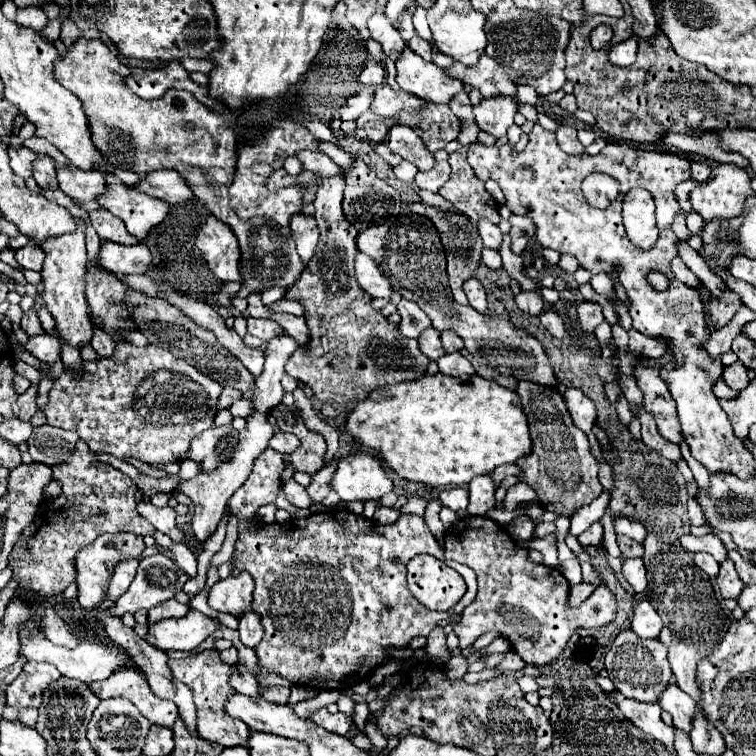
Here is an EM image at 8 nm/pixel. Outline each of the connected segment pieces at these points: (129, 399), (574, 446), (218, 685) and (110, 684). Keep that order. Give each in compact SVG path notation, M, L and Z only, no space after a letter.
M117 343L111 357L99 357L97 363L83 363L83 369L85 375L81 379L73 379L73 375L65 371L53 383L49 405L43 409L43 413L47 415L49 425L75 431L95 453L111 453L119 459L133 455L149 465L167 465L189 449L195 435L215 425L213 417L217 413L217 399L223 385L189 365L185 359L173 357L173 353L163 347L135 347L131 343Z
M519 381L517 393L521 397L521 407L529 417L533 439L533 451L517 461L521 467L519 481L535 489L545 511L553 511L559 517L571 517L579 507L589 505L603 493L603 487L597 479L597 461L591 455L587 433L575 427L557 389Z
M201 651L201 653L193 653L189 657L183 659L169 659L167 665L171 667L173 675L185 683L191 693L193 693L193 701L197 707L197 721L199 721L199 735L211 743L217 743L221 747L237 747L237 745L245 745L251 731L245 723L241 723L239 719L233 719L229 715L225 715L223 711L223 703L225 699L233 693L231 685L229 685L229 675L231 675L231 667L225 665L219 659L217 651Z
M129 665L125 669L119 669L107 681L97 681L97 683L91 683L89 687L99 699L109 699L109 697L129 699L131 703L135 703L141 715L149 719L149 723L153 725L171 729L175 719L179 717L175 703L153 695L145 675L137 667Z

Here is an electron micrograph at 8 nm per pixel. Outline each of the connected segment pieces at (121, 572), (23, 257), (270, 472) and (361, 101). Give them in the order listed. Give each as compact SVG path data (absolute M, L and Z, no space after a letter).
M129 559L129 561L121 561L115 567L115 575L113 575L113 581L109 585L105 599L117 599L129 589L129 585L131 585L135 573L137 573L137 565L139 565L137 559Z
M25 245L21 249L15 251L15 259L25 267L25 269L31 269L31 271L41 271L41 265L43 265L43 259L45 259L45 253L43 249L35 247L35 245Z
M273 449L263 451L255 459L253 471L247 481L235 491L235 495L227 503L229 515L235 515L239 519L239 537L235 541L235 561L231 573L237 575L241 571L247 571L253 577L253 611L261 617L261 625L265 629L265 635L255 649L261 671L285 677L287 681L291 681L291 685L315 687L321 691L345 691L365 681L365 677L369 677L375 667L383 665L383 661L387 659L387 653L383 651L385 645L405 647L413 637L427 637L439 621L459 615L477 597L477 579L473 575L473 569L455 561L447 561L447 565L459 571L459 575L467 583L467 591L459 605L455 605L447 613L429 611L411 595L411 591L407 589L407 563L421 553L445 561L437 539L429 531L425 519L419 515L402 514L397 522L386 526L386 539L383 525L377 525L371 519L359 517L351 511L339 509L315 513L307 519L289 519L285 523L257 523L255 517L259 508L274 503L280 493L281 471L283 455Z
M355 94L347 99L347 102L341 107L342 121L356 120L361 114L366 112L373 101L374 94L364 95Z

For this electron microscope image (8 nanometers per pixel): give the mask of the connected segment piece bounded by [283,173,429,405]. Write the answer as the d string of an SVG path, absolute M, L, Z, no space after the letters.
M343 173L331 179L323 179L317 195L315 195L315 217L321 229L321 237L315 249L313 259L309 261L307 269L303 271L301 279L285 293L283 299L299 301L305 309L305 321L309 329L309 341L305 347L299 347L293 351L289 363L285 363L285 371L295 377L297 381L305 383L313 391L313 399L319 403L331 403L331 405L353 405L361 399L367 399L371 391L387 385L397 385L403 381L417 381L427 373L429 359L419 349L417 339L405 339L401 335L399 327L389 323L387 317L381 315L381 311L375 311L371 307L371 297L361 291L355 275L353 275L353 259L357 253L355 237L357 229L351 227L351 223L345 219L341 201L343 201L343 189L345 179Z

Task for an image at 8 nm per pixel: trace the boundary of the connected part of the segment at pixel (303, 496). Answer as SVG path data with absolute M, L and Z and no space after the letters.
M287 481L285 487L283 487L283 493L285 493L285 497L287 497L295 507L307 509L307 507L311 507L311 503L313 503L313 501L309 499L305 487L299 485L297 481Z

